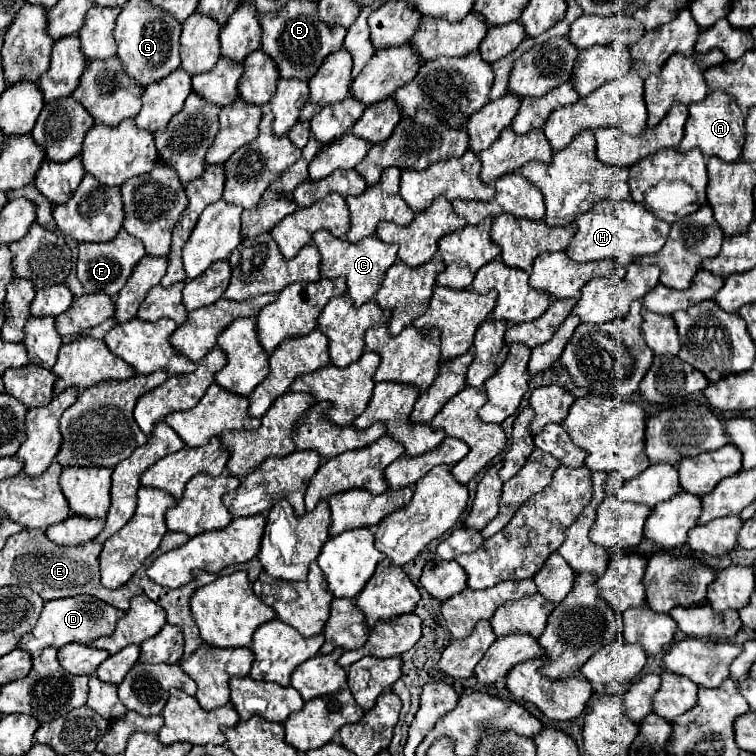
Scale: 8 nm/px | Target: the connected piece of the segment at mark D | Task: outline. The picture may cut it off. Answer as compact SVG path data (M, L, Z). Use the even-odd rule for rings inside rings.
M73 596L73 598L59 598L59 600L49 600L45 602L45 608L41 612L41 618L37 620L35 628L29 634L23 634L19 640L19 648L25 650L31 658L39 656L43 652L43 648L53 646L53 648L61 648L65 644L71 642L79 642L79 644L91 644L93 640L101 638L101 636L109 636L115 630L117 620L123 616L125 612L119 608L113 608L109 604L105 604L103 600L95 598L95 596Z

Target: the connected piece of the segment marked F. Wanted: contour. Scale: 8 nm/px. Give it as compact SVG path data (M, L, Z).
M123 228L119 230L119 234L109 240L109 242L99 242L99 244L79 244L79 256L77 256L77 278L83 286L83 290L87 294L95 294L95 292L103 292L109 296L117 296L121 292L121 288L125 286L125 282L131 276L133 266L145 256L145 248L143 242L139 242L139 238L129 236Z

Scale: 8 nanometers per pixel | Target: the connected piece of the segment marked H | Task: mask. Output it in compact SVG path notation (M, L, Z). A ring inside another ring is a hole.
M633 200L597 202L593 210L579 214L575 224L577 224L577 232L571 240L571 246L567 248L567 256L575 262L615 258L617 262L623 262L623 266L627 266L633 258L659 252L669 236L667 222L659 222L659 218L651 214L651 210L647 210L645 206L639 206Z

